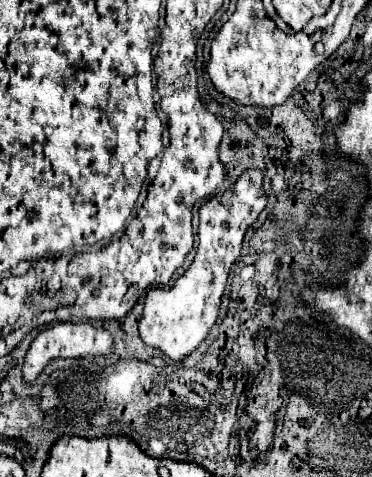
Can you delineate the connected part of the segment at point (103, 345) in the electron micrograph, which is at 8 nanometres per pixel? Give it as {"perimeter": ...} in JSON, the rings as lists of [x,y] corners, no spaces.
{"perimeter":[[[62,322],[56,324],[50,330],[44,330],[36,336],[32,342],[26,360],[24,360],[24,380],[34,382],[36,376],[42,372],[42,368],[54,360],[54,358],[78,358],[78,356],[96,356],[96,354],[108,354],[112,350],[112,338],[106,330],[94,328],[92,324],[72,324],[72,322]]]}

